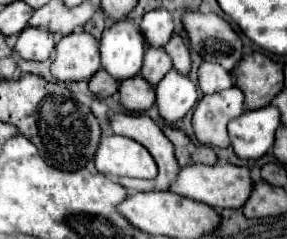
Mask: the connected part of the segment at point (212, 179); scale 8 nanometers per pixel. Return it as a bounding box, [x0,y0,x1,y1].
[170,164,254,208]

